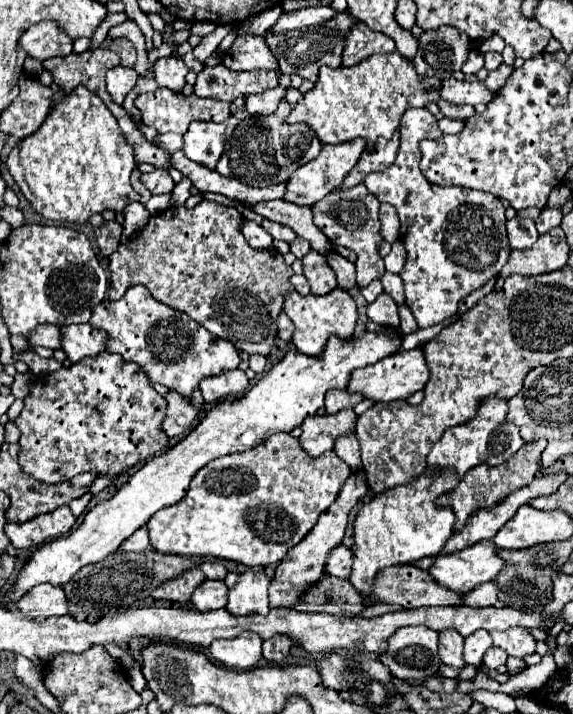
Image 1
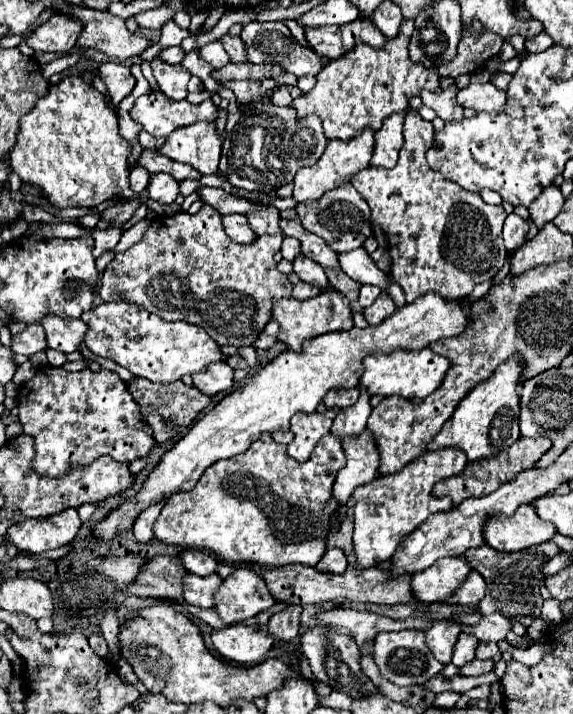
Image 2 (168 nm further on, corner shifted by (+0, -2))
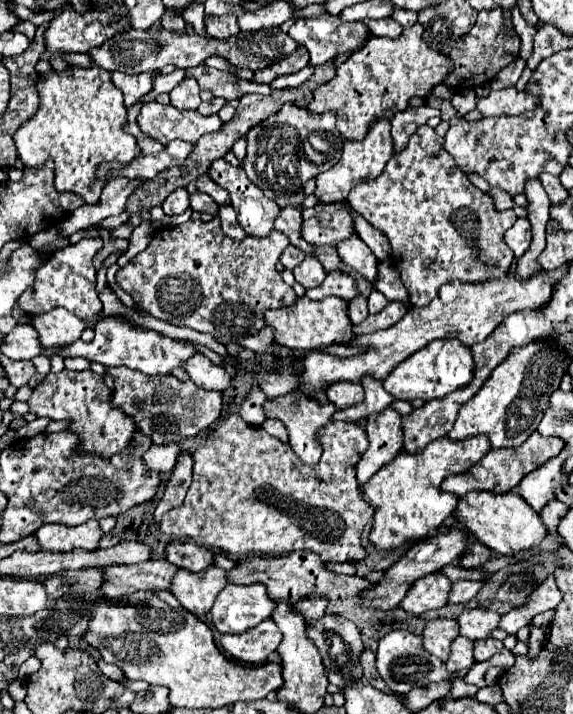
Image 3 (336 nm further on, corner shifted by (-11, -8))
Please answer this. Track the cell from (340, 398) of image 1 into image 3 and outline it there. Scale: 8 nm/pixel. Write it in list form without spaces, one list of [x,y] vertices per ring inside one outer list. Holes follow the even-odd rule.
[[[337,382],[327,388],[327,398],[331,404],[337,406],[337,410],[345,410],[349,406],[361,404],[363,402],[363,386],[353,384],[353,382]]]

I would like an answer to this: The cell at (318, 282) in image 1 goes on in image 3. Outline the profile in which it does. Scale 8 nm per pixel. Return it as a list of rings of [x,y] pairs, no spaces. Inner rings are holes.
[[[305,256],[305,260],[293,270],[293,274],[295,274],[295,280],[305,288],[315,288],[327,278],[327,272],[323,270],[321,262],[313,256]]]

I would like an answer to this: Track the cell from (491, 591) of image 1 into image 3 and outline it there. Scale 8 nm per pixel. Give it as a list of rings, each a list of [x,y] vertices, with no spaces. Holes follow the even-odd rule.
[[[459,580],[453,584],[451,594],[449,594],[449,602],[457,602],[457,604],[465,604],[471,602],[479,590],[485,586],[485,582],[469,582],[469,580]]]

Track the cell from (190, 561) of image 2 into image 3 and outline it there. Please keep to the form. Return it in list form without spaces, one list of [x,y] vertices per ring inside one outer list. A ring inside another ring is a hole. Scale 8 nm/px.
[[[171,542],[167,546],[167,560],[177,568],[185,568],[191,572],[201,572],[215,564],[213,556],[215,552],[193,542]]]

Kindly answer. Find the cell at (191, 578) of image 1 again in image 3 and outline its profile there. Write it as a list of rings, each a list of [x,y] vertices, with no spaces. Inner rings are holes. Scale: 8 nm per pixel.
[[[147,560],[131,566],[107,566],[103,594],[111,600],[125,600],[139,590],[171,590],[171,580],[179,568],[169,560]]]

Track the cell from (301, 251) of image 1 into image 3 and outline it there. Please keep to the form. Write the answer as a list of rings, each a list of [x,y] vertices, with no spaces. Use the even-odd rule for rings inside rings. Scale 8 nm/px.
[[[289,244],[289,246],[285,248],[285,252],[283,252],[283,256],[281,256],[281,264],[283,264],[285,268],[289,268],[289,270],[293,270],[295,266],[299,266],[299,264],[303,262],[303,258],[305,258],[305,252]]]

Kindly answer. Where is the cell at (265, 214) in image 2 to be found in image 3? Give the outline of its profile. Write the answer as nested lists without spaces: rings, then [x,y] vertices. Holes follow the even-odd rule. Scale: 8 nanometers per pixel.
[[[223,158],[221,160],[215,160],[207,172],[221,188],[225,188],[231,196],[231,206],[235,208],[237,212],[237,220],[239,224],[243,226],[243,230],[249,234],[249,236],[269,236],[271,230],[273,230],[273,222],[275,222],[275,216],[279,216],[281,208],[275,204],[275,200],[267,198],[243,172],[243,168],[235,168],[231,166],[229,162],[225,162]]]

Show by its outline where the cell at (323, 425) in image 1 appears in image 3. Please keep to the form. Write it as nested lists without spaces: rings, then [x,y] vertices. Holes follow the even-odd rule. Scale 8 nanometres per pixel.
[[[285,394],[285,396],[269,398],[263,404],[263,408],[265,408],[267,418],[277,418],[285,424],[285,428],[289,432],[289,444],[291,444],[293,452],[299,456],[299,460],[303,460],[303,464],[307,464],[307,466],[315,466],[321,458],[321,452],[323,452],[319,438],[317,438],[317,432],[319,432],[319,428],[327,426],[333,420],[333,414],[337,408],[333,404],[319,404],[317,400],[311,402],[299,394]]]

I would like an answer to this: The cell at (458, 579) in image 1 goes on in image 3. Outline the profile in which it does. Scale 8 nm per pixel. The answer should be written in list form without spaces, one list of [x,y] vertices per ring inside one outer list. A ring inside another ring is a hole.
[[[435,572],[431,576],[419,578],[403,598],[401,608],[411,614],[423,614],[427,610],[443,608],[447,604],[451,584],[453,582],[443,572]]]

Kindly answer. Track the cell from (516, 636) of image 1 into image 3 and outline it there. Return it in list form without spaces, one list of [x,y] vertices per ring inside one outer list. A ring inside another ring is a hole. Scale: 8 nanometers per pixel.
[[[473,608],[473,610],[465,610],[457,618],[457,622],[461,628],[461,636],[471,640],[485,640],[491,636],[493,630],[499,628],[501,614],[485,608]]]

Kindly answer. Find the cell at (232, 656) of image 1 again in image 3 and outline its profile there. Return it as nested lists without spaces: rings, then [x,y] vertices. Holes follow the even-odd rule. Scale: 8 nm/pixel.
[[[271,618],[243,634],[221,634],[223,650],[233,660],[245,664],[267,662],[267,656],[277,650],[279,642],[281,642],[281,632]]]

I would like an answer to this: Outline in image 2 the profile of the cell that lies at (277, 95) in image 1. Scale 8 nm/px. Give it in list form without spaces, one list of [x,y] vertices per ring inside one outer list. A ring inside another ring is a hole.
[[[272,78],[270,80],[260,80],[260,82],[248,82],[248,80],[224,82],[224,88],[230,88],[236,94],[236,100],[240,104],[246,104],[246,102],[252,102],[252,100],[260,98],[262,92],[274,90],[274,86],[276,86],[276,82]]]

